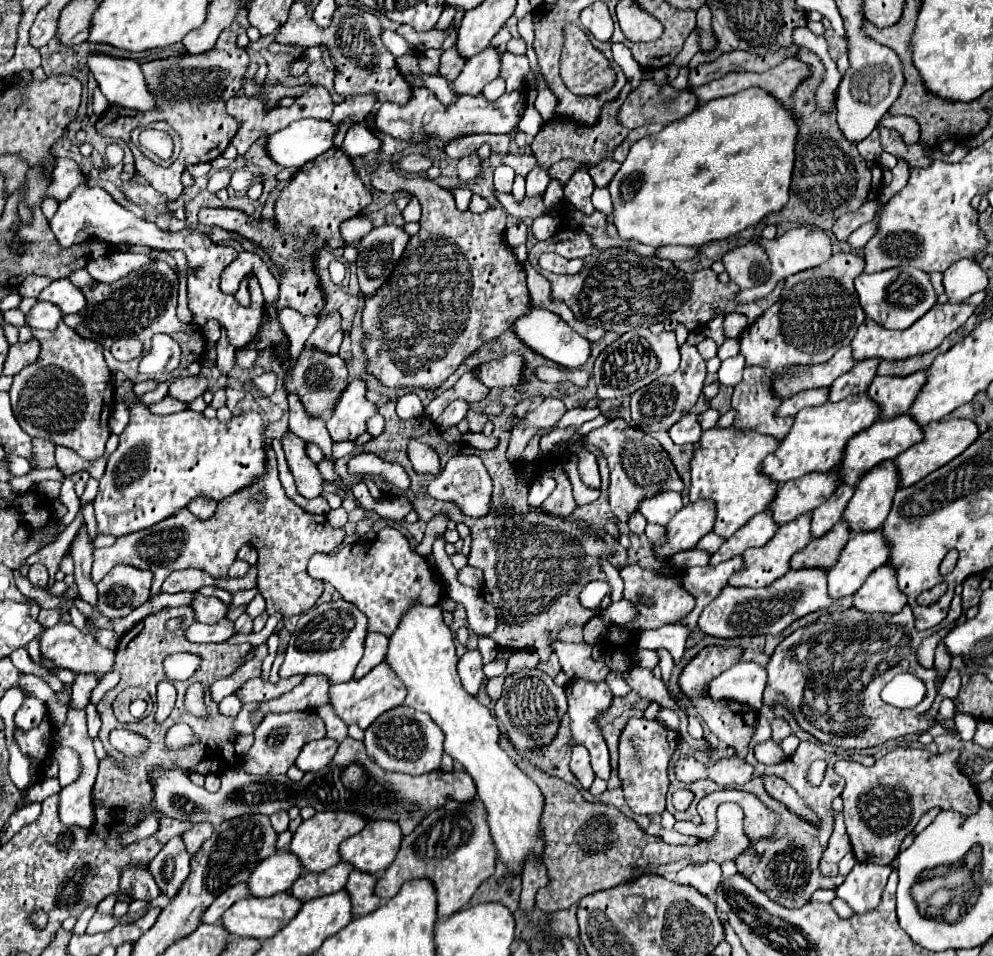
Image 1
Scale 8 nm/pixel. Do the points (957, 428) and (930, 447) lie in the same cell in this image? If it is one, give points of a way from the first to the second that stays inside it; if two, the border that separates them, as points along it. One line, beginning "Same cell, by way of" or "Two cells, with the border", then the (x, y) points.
Same cell, by way of (945, 440)

